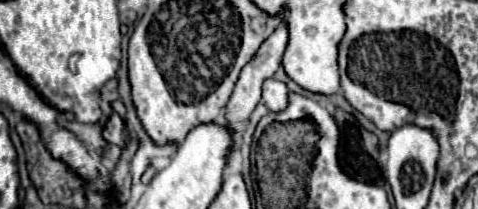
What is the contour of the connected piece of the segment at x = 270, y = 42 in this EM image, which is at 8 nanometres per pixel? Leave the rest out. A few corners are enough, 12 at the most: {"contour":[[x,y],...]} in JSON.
{"contour":[[286,21],[260,45],[234,87],[226,123],[234,151],[262,83],[278,71],[288,45]]}

